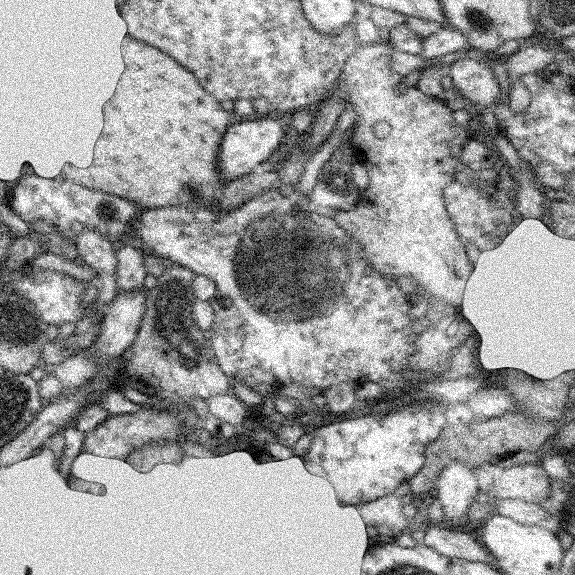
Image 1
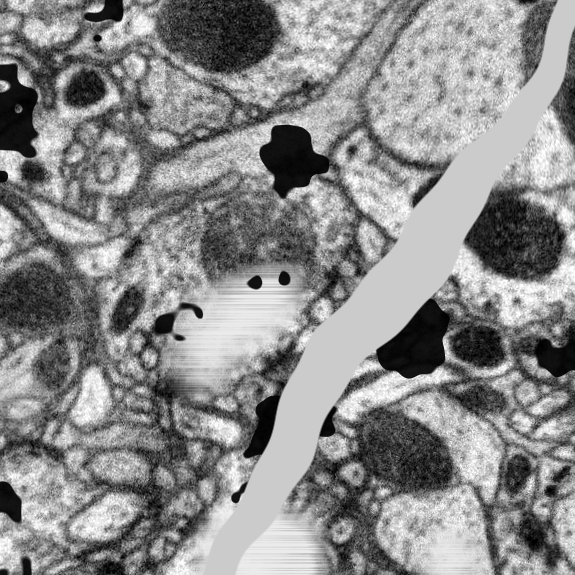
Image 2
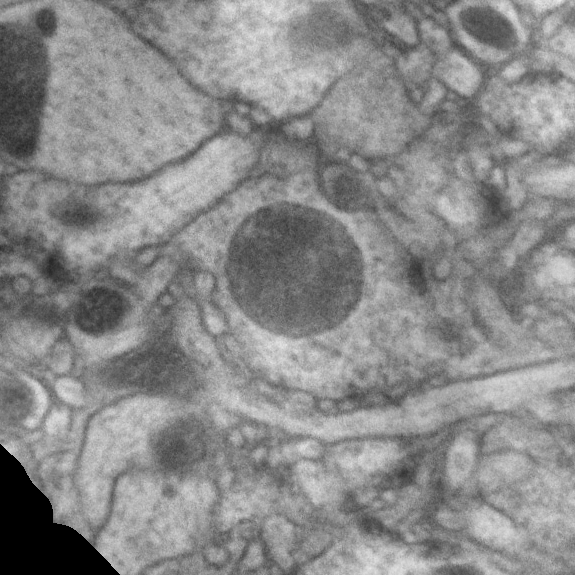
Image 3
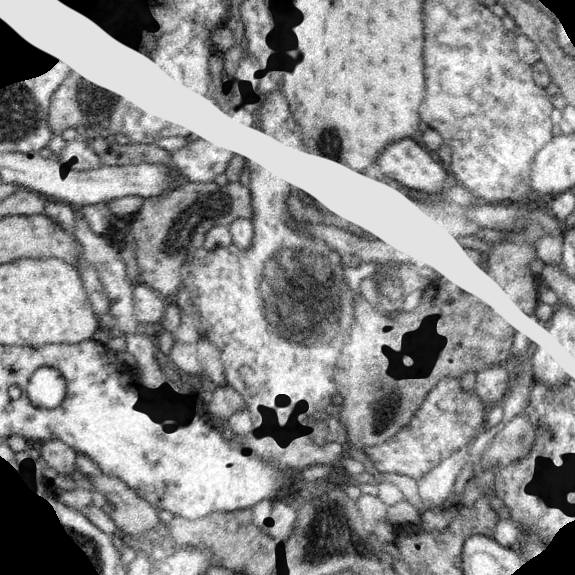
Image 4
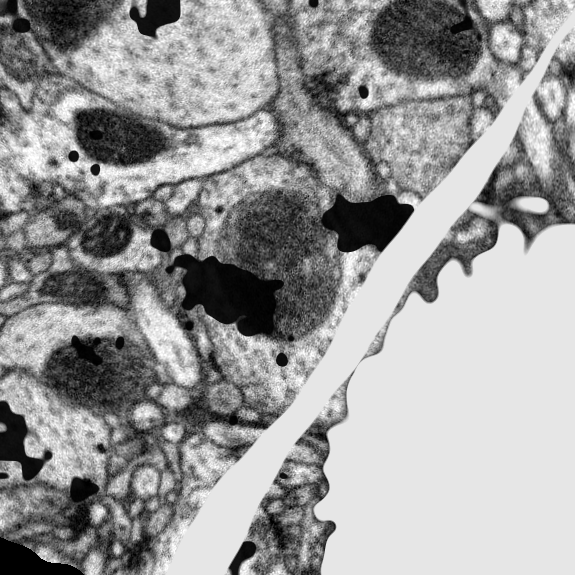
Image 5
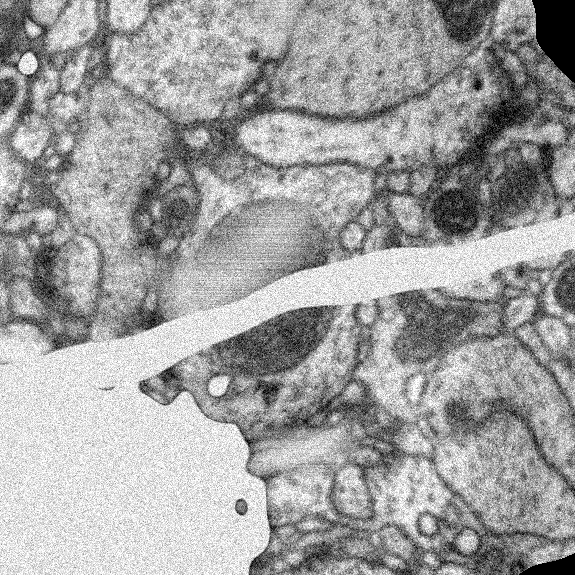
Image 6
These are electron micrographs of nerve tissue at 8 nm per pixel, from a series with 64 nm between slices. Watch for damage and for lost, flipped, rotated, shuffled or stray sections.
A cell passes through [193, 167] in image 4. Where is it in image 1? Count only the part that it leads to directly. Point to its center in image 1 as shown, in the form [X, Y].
[131, 272]

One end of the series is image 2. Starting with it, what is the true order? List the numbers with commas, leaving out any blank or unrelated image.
2, 5, 3, 6, 1, 4

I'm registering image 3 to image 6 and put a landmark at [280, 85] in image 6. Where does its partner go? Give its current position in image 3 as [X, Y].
[211, 111]

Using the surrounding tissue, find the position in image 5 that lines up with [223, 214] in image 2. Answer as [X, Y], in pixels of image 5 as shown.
[325, 252]

